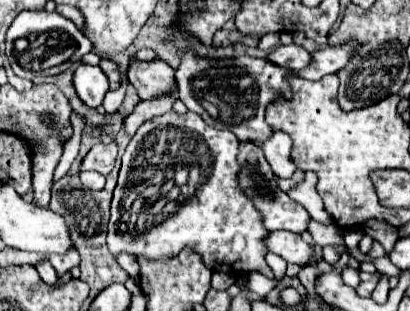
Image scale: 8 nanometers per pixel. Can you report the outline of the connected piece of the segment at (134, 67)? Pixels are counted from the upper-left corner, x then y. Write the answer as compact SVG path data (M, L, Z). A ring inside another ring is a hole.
M134 61L128 67L128 79L138 89L140 99L152 99L174 91L174 69L164 61Z

